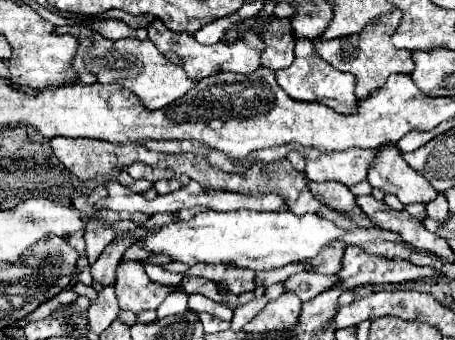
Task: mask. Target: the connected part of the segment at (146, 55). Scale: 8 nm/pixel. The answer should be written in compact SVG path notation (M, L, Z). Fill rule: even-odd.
M74 25L74 27L58 27L58 33L72 33L80 41L88 35L94 37L94 47L88 51L86 65L88 69L98 77L100 83L120 83L122 87L134 91L148 109L162 109L170 105L172 101L184 97L192 85L196 85L196 79L190 79L184 73L184 67L170 63L154 45L150 39L138 41L138 39L120 39L120 41L110 41L104 39L102 35L94 33L86 25Z

